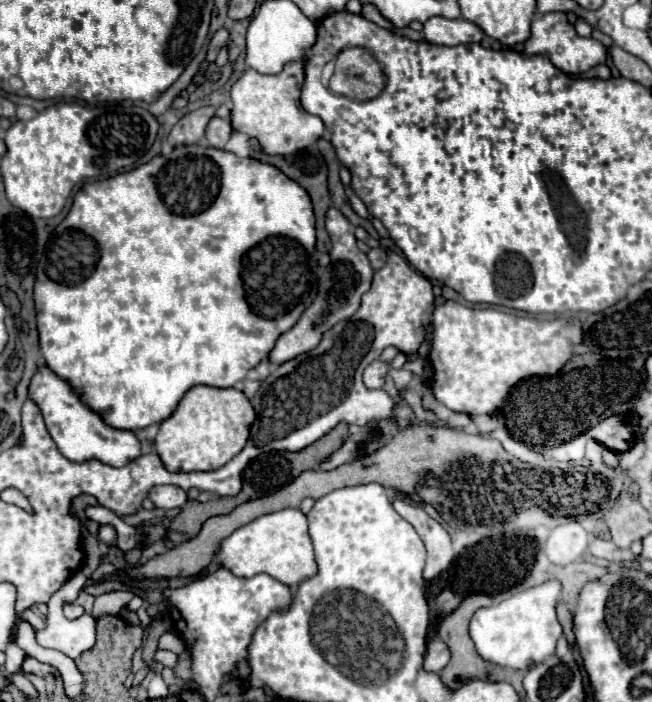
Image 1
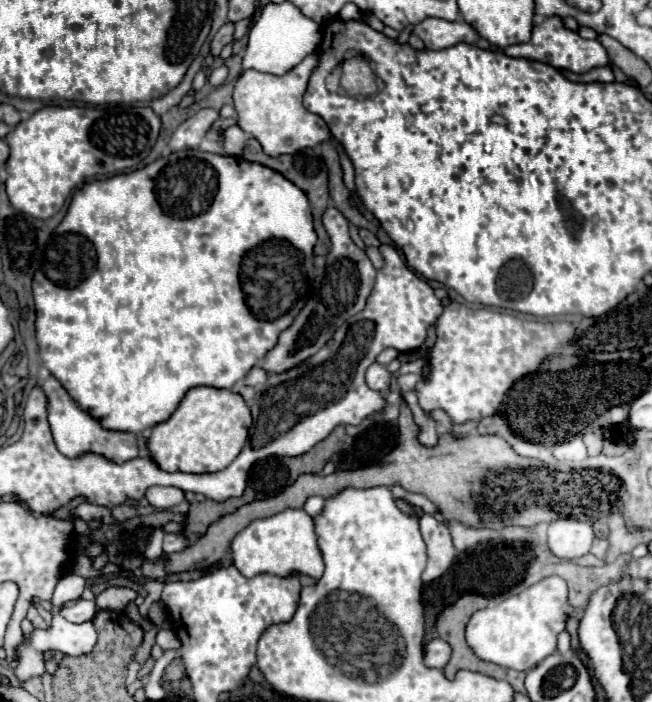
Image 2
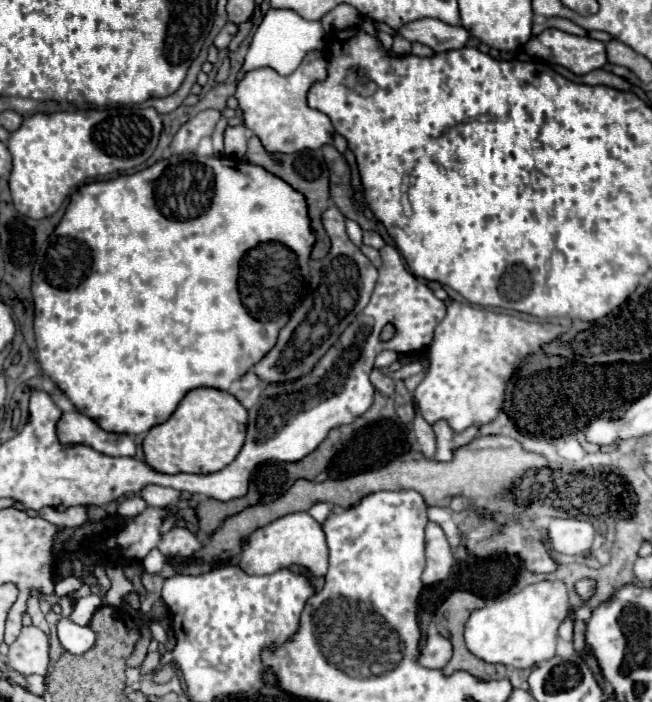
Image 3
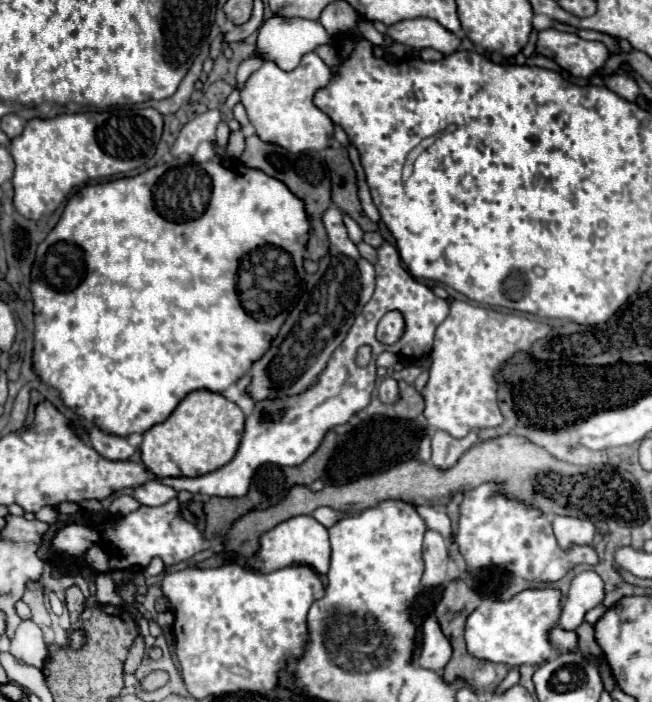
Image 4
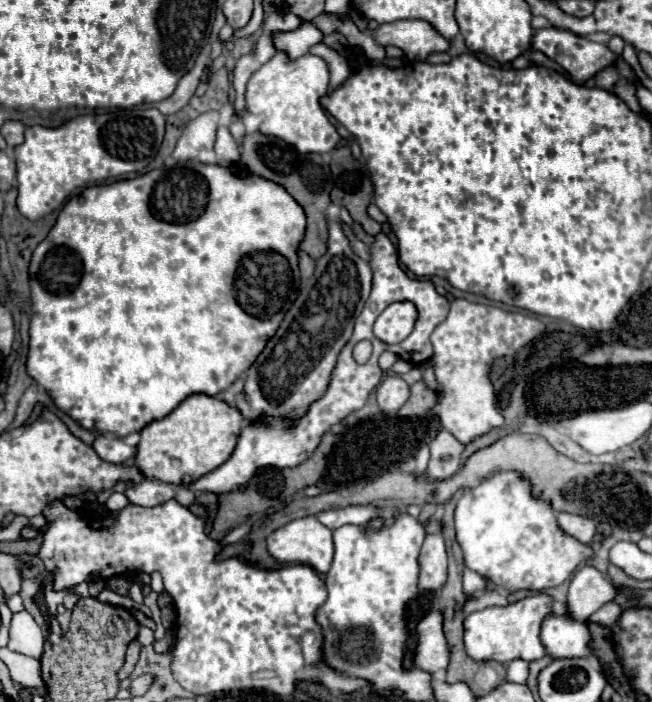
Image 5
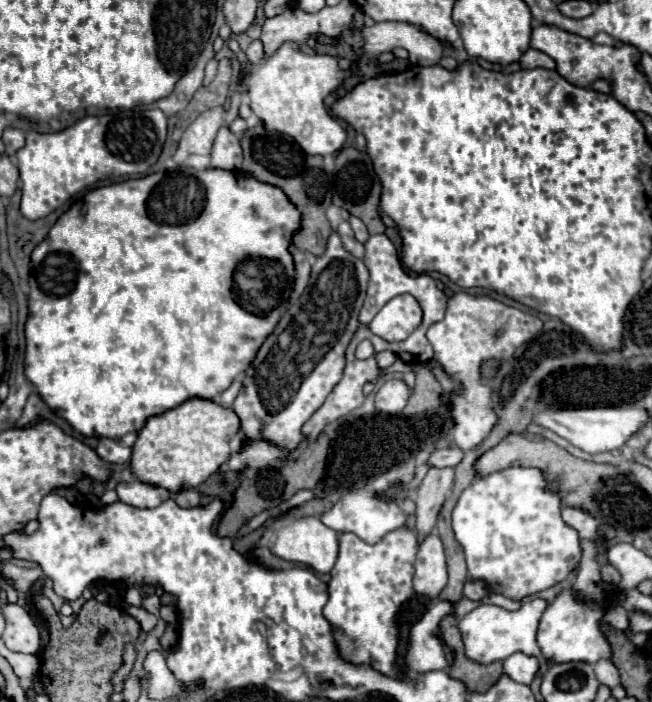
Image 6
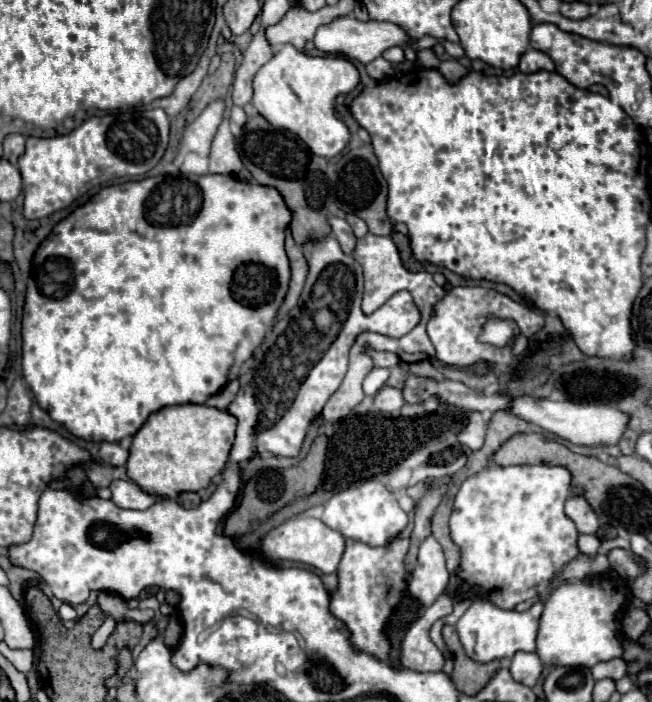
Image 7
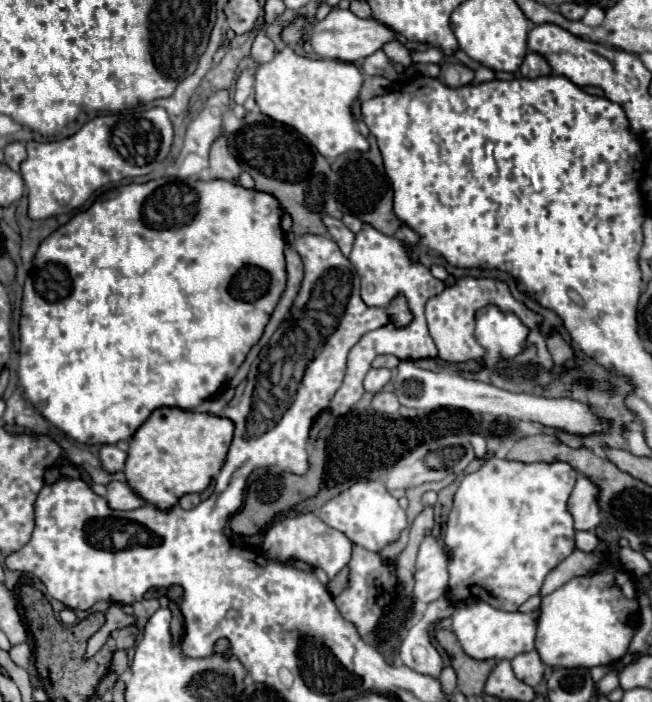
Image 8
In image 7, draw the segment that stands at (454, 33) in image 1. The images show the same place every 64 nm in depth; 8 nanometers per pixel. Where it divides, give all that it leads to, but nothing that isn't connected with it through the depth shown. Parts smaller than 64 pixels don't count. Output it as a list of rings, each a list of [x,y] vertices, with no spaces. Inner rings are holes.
[[[338,18],[328,26],[320,26],[316,36],[314,36],[314,44],[318,50],[324,52],[332,52],[332,54],[344,54],[348,58],[356,58],[362,64],[370,64],[372,60],[376,60],[378,56],[382,56],[384,50],[392,48],[392,46],[408,46],[414,40],[410,38],[410,34],[392,22],[360,22],[356,18]],[[424,48],[424,50],[416,50],[416,64],[424,66],[424,68],[438,68],[440,58],[436,56],[436,52],[432,48]]]

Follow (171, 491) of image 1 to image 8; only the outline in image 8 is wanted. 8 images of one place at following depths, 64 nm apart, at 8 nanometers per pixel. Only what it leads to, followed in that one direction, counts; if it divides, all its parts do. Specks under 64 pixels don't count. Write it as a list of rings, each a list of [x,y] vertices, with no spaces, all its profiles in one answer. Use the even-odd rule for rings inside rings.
[[[112,480],[108,484],[108,496],[106,496],[110,508],[114,510],[136,510],[136,508],[142,508],[146,506],[148,502],[144,498],[140,498],[128,482],[118,482],[118,480]]]

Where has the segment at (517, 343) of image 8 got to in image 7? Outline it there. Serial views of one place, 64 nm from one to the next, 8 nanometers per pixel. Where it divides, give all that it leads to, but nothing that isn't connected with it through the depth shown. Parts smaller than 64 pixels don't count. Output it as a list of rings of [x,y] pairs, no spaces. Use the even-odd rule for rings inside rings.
[[[488,320],[488,324],[484,326],[484,332],[480,336],[482,342],[494,344],[494,346],[504,346],[512,336],[518,334],[516,324],[512,324],[510,320]]]

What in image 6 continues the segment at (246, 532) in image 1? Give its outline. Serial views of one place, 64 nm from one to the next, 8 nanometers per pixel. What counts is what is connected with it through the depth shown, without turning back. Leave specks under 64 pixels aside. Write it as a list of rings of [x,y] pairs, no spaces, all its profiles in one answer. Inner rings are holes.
[[[306,516],[294,522],[286,522],[284,526],[276,528],[268,540],[268,548],[274,556],[284,558],[288,562],[298,562],[314,568],[316,572],[330,572],[336,562],[338,552],[338,534],[324,526],[316,516]]]

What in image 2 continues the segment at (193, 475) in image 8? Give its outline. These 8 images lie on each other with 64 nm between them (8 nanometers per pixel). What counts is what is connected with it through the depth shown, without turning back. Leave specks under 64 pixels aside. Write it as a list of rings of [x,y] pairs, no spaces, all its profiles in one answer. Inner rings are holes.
[[[196,386],[186,392],[176,412],[166,422],[154,426],[154,432],[148,438],[148,450],[152,460],[166,472],[218,472],[240,454],[250,426],[250,408],[240,394]]]

